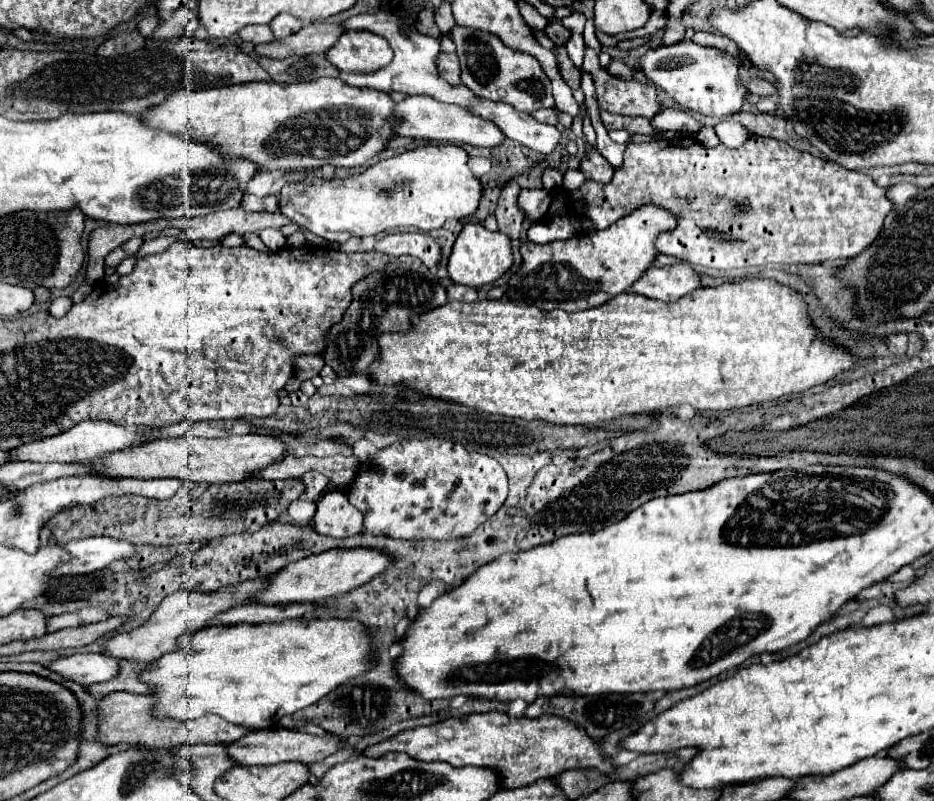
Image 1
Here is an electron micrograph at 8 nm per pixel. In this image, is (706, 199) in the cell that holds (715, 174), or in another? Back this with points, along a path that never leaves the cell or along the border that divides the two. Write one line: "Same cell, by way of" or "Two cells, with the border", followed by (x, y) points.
Same cell, by way of (704, 184)

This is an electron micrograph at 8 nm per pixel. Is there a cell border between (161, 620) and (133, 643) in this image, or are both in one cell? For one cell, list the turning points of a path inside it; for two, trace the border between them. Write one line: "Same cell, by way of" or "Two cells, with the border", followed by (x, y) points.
Same cell, by way of (152, 638)

